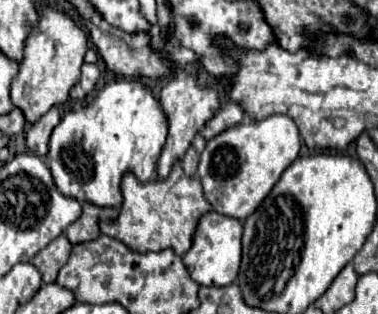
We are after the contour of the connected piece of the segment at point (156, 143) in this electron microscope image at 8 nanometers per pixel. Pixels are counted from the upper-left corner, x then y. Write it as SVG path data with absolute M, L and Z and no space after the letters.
M121 79L105 85L99 91L99 95L89 101L87 107L73 109L67 115L63 115L63 119L51 133L49 153L45 155L45 163L47 167L51 167L55 185L63 195L79 199L79 203L95 203L97 207L121 207L123 199L119 183L123 175L133 173L139 179L139 183L147 183L155 173L157 159L165 145L165 137L167 137L167 121L159 107L159 101L139 81Z

